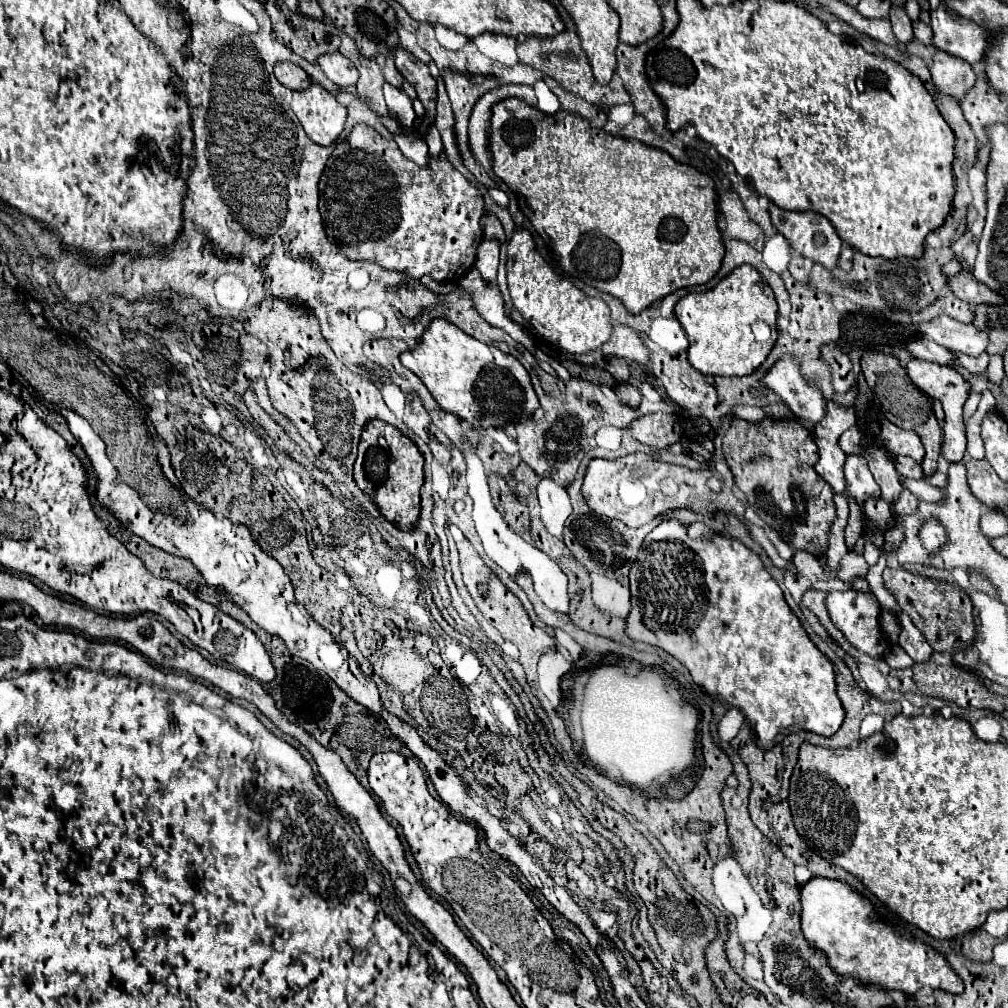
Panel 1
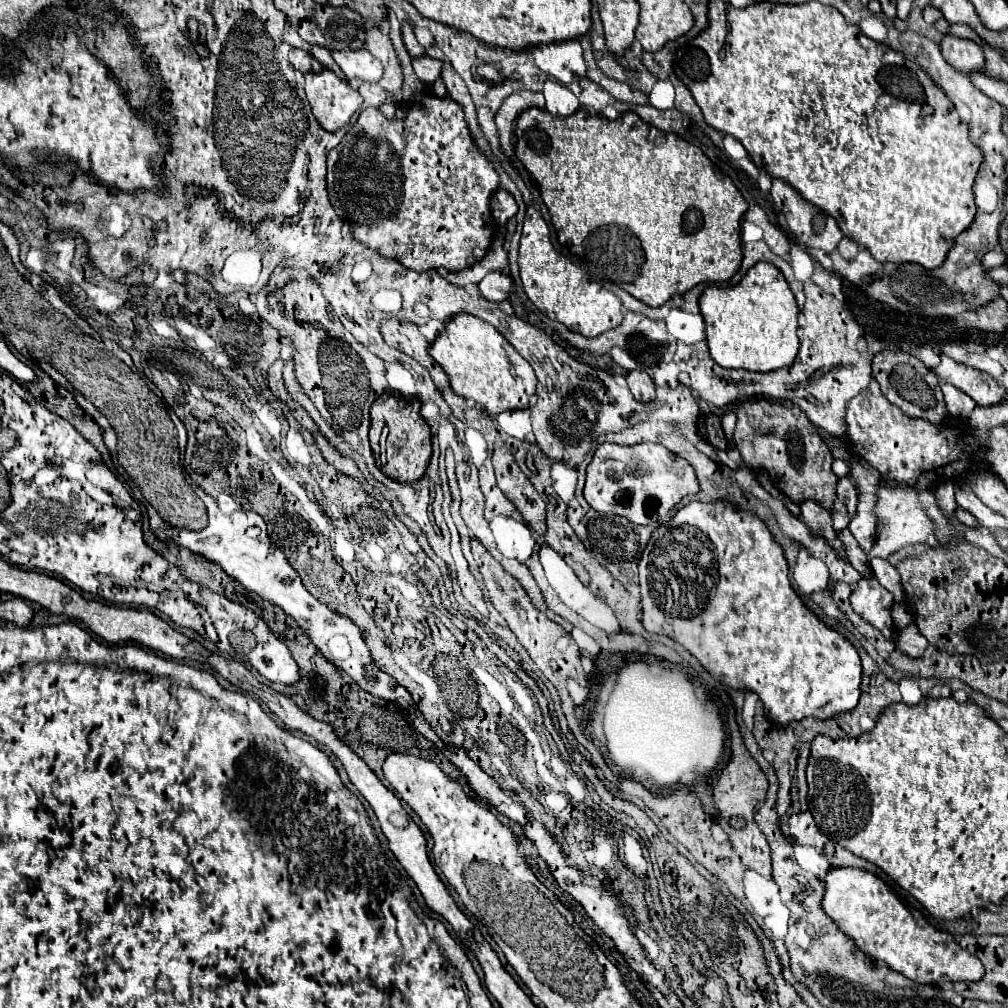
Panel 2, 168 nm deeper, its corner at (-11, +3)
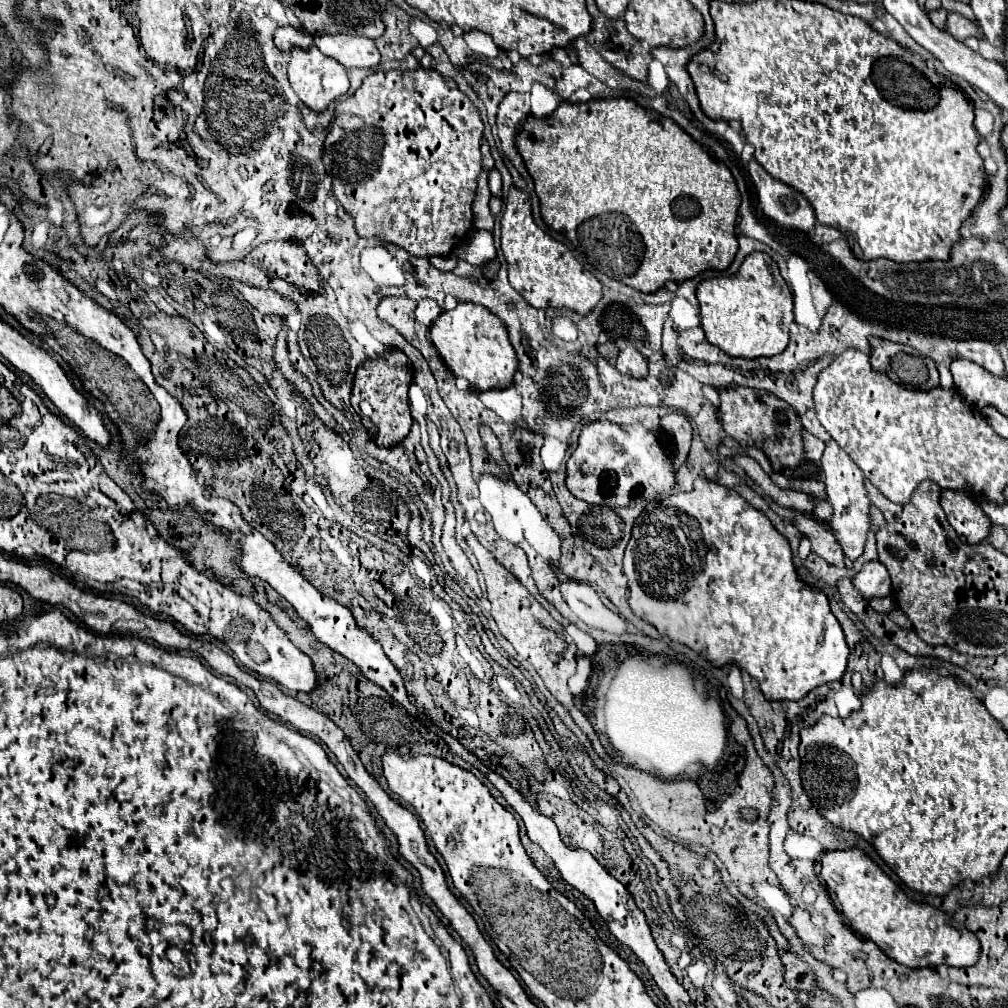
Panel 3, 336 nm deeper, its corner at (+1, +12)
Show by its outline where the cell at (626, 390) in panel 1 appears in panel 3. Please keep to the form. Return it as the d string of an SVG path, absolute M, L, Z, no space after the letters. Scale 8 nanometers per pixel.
M622 346L616 360L616 368L624 376L628 374L634 378L644 378L648 374L648 360L634 346Z

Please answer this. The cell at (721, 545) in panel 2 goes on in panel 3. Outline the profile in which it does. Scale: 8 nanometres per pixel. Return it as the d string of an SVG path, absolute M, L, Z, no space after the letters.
M698 478L690 492L672 494L672 496L658 498L658 500L650 502L640 512L640 516L634 520L632 536L630 536L630 542L628 542L626 552L624 552L624 574L628 576L630 608L638 618L650 622L662 636L686 644L696 654L708 658L714 666L734 664L738 668L744 668L760 684L760 690L764 692L764 696L768 700L800 700L810 690L814 690L816 686L832 682L832 680L840 680L844 676L844 672L846 672L846 660L848 660L850 650L846 646L846 638L844 638L844 632L842 632L836 616L830 612L828 598L826 598L824 590L814 588L814 586L800 580L788 540L772 526L772 522L768 520L766 514L752 508L732 488L720 486L720 484L716 484L712 480L706 480L706 478Z

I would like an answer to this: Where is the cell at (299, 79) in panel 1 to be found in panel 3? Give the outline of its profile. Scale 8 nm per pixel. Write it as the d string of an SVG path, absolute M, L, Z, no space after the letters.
M286 26L286 28L278 28L274 32L274 44L280 48L280 50L290 50L292 46L302 46L302 48L308 48L312 44L312 36L306 34L304 30L296 30L292 26Z

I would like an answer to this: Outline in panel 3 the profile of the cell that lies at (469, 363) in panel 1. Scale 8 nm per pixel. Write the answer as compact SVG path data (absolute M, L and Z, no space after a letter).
M460 302L454 310L440 314L430 328L430 338L452 374L466 378L472 388L492 390L506 388L506 384L514 382L514 374L518 370L514 346L510 344L506 324L488 308L472 302Z

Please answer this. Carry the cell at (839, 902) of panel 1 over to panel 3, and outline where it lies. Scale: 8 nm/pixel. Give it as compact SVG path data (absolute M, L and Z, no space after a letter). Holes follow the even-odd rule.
M850 848L850 850L832 850L824 854L824 862L822 862L822 870L820 876L822 880L826 880L828 890L834 890L838 902L840 902L840 910L846 916L846 920L850 920L850 928L854 932L858 932L864 938L874 940L888 958L896 960L898 964L904 964L908 968L936 968L940 964L946 966L972 966L978 960L980 954L980 944L978 938L974 936L974 932L956 926L940 908L934 908L930 904L920 904L912 898L906 898L906 894L880 870L880 866L870 860L870 856L866 856L862 850ZM930 918L936 918L936 926L932 928L928 924Z

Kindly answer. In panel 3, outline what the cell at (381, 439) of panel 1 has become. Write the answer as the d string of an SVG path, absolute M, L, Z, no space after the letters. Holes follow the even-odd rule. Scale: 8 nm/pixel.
M390 348L386 354L380 354L376 358L368 358L356 368L354 374L354 386L350 394L350 402L354 410L360 414L362 424L370 430L376 430L376 442L378 446L394 446L400 444L412 424L410 416L410 406L408 406L408 386L412 382L412 364L404 352L398 348ZM360 400L366 400L372 406L372 416L364 416L362 410L358 408Z

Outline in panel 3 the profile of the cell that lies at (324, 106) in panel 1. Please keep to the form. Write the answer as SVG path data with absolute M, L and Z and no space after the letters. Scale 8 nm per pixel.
M294 46L290 50L290 62L288 62L288 80L294 88L294 92L298 94L298 98L314 112L324 112L326 106L344 96L348 92L348 74L346 68L342 68L342 64L338 64L338 60L324 56L316 46L310 46L308 50L302 50L298 46Z

